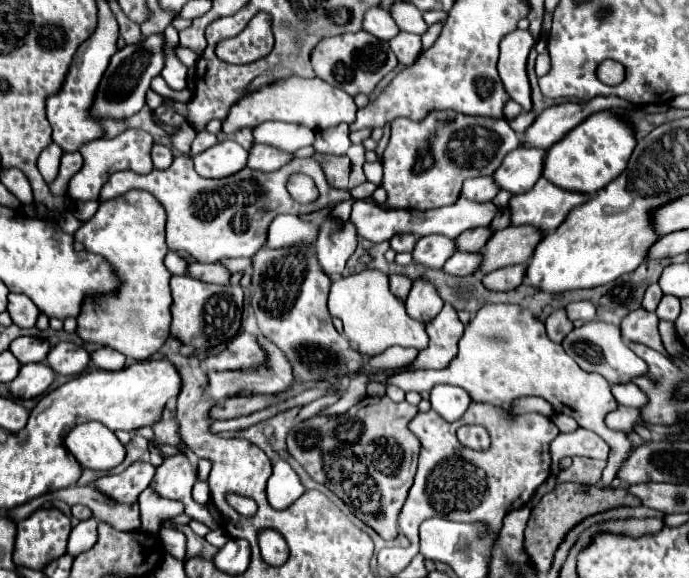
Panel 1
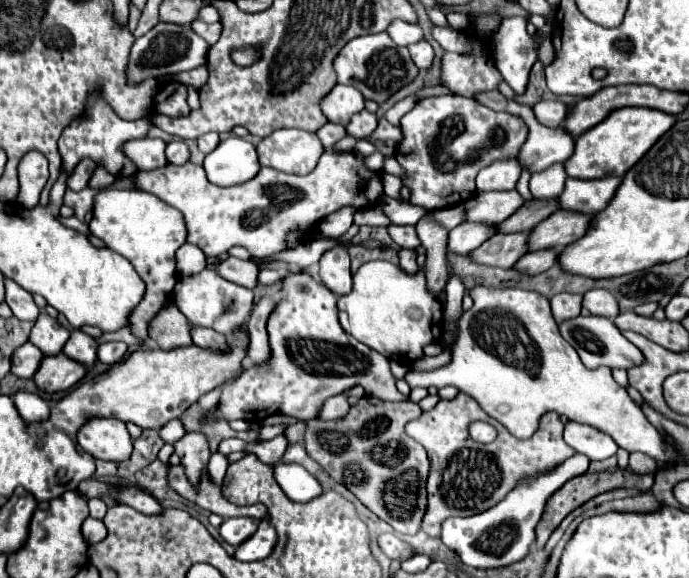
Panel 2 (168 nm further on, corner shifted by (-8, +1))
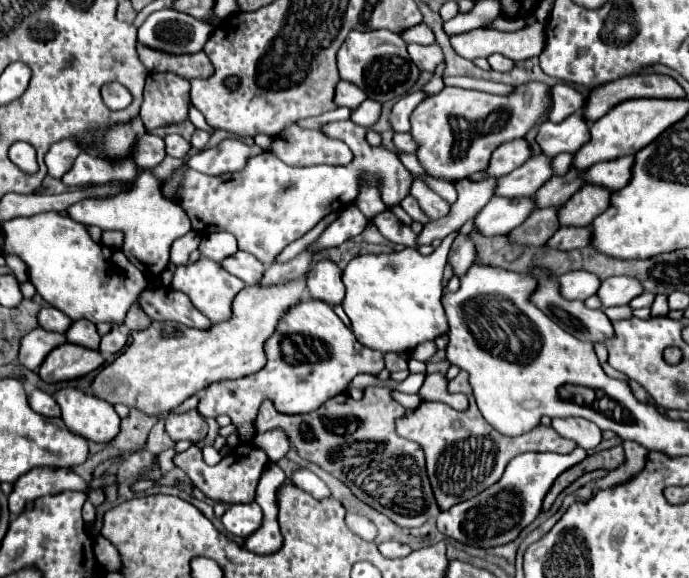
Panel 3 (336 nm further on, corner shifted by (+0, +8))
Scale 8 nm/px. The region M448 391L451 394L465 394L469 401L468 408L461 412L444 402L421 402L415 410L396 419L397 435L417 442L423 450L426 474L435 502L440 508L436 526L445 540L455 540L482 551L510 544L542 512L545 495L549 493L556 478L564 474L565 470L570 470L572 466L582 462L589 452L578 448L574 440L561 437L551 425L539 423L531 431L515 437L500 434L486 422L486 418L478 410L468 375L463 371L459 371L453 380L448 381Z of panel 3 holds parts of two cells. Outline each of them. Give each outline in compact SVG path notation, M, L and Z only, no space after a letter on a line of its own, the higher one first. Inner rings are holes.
M459 371L453 380L448 381L448 391L451 394L465 394L469 401L468 408L461 412L444 402L421 402L419 407L403 417L398 417L395 422L397 435L421 446L426 460L426 474L440 511L449 510L451 506L470 500L499 482L507 463L515 456L525 452L569 454L577 447L574 440L561 437L551 425L541 423L520 436L500 434L486 422L486 418L478 410L468 375L463 371Z
M575 447L569 454L553 452L525 452L512 458L504 470L501 480L483 490L474 498L440 511L436 517L436 526L445 540L455 540L480 550L496 548L510 544L521 535L521 531L534 522L542 512L545 495L549 493L553 482L565 470L582 462L589 455L583 448Z

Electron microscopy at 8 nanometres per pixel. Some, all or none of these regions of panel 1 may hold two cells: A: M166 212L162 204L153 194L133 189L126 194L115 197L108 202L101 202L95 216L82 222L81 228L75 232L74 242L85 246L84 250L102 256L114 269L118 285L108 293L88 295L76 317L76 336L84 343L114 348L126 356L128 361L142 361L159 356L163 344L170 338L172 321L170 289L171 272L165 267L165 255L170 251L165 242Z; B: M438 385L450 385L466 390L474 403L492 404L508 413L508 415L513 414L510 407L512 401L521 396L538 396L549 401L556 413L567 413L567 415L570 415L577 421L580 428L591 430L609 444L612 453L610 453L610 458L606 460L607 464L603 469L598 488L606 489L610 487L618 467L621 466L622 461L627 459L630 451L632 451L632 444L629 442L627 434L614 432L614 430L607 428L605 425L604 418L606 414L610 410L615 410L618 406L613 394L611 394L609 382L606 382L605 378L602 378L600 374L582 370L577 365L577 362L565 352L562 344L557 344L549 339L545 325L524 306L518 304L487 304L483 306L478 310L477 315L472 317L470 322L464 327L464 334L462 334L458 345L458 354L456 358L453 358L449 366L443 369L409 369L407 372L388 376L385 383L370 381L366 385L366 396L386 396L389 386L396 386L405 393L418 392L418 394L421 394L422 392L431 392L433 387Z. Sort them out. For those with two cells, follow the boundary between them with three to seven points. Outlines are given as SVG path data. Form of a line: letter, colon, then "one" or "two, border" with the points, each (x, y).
A: one
B: one

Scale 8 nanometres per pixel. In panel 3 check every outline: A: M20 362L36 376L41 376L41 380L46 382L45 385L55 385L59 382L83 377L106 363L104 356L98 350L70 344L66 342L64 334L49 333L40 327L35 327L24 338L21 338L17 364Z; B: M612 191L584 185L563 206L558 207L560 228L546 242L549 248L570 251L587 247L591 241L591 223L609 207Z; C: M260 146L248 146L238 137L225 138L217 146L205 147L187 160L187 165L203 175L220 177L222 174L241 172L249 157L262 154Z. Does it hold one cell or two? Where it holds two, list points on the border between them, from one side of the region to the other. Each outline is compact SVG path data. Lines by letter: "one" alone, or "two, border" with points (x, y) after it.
A: two, border (65, 341), (57, 345), (42, 360), (35, 372)
B: two, border (560, 227), (575, 226), (589, 227)
C: one

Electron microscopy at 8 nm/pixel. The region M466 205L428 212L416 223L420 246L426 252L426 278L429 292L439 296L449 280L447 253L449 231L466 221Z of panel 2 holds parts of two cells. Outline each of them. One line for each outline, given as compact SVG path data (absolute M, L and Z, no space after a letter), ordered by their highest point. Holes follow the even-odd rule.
M466 205L455 207L445 207L437 211L430 211L434 222L443 225L445 229L455 229L455 227L466 221Z
M427 213L423 221L416 223L417 236L420 239L420 246L426 252L426 278L428 278L429 292L439 296L446 288L449 280L447 253L449 229L434 222L431 213Z

